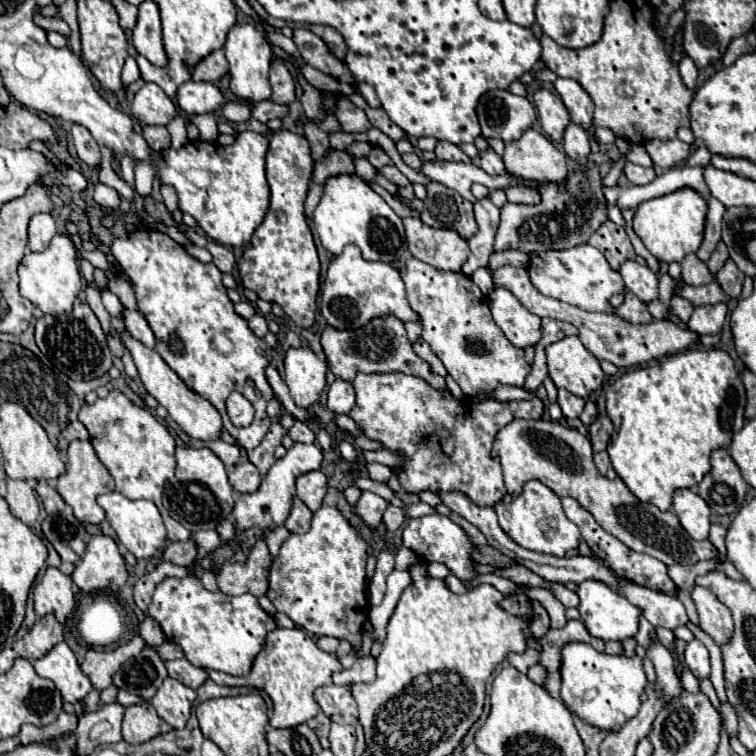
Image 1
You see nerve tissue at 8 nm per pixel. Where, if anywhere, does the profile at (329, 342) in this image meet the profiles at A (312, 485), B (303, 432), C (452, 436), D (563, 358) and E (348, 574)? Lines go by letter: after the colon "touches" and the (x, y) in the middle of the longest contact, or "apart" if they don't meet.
A: apart
B: apart
C: touches (404, 374)
D: apart
E: apart

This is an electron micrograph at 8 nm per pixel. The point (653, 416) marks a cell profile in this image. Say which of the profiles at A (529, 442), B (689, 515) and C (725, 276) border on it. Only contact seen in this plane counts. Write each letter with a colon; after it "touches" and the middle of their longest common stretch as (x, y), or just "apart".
A: touches (639, 498)
B: touches (675, 490)
C: apart

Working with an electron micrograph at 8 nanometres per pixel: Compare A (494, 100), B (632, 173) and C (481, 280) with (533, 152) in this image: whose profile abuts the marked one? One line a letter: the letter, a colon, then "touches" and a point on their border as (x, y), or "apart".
A: touches (520, 137)
B: apart
C: apart

